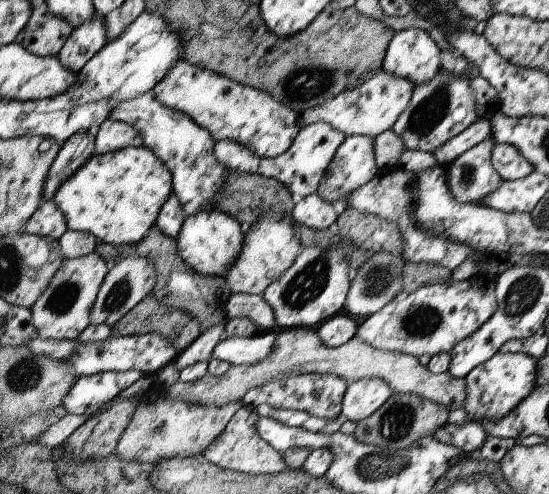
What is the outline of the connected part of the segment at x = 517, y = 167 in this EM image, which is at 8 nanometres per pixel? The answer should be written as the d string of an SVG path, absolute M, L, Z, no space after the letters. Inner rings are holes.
M496 143L491 151L491 163L504 181L519 180L533 172L533 167L513 145Z

